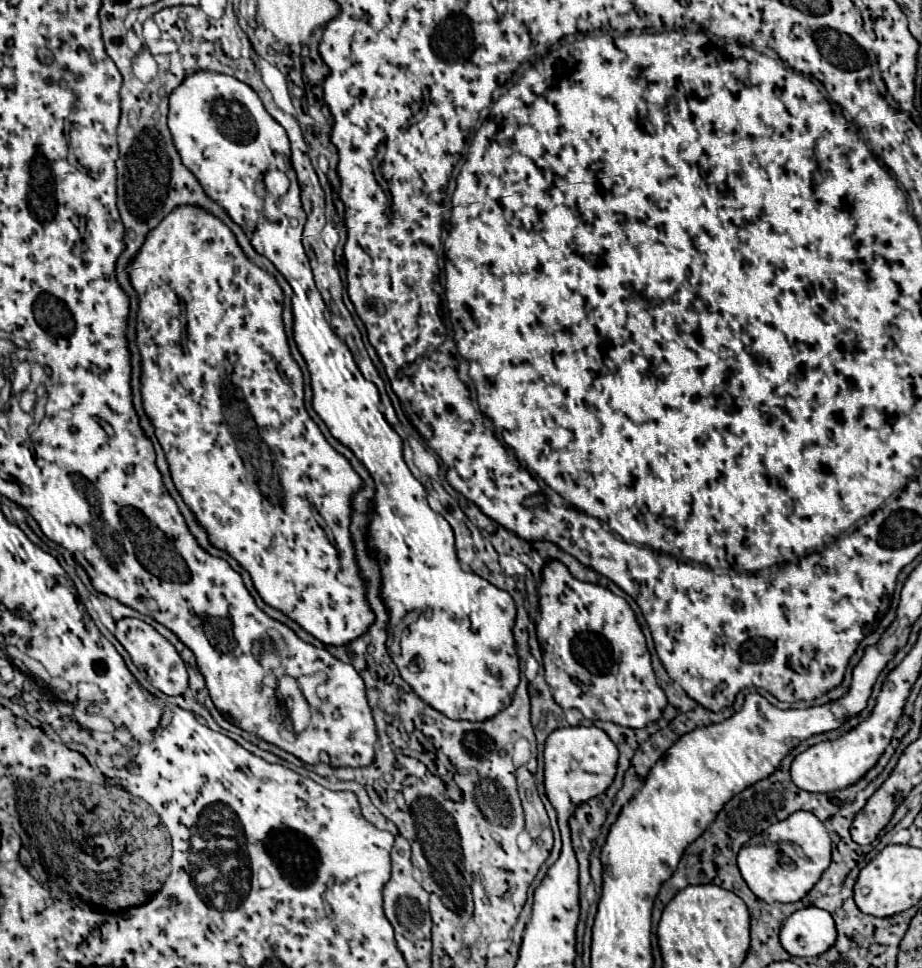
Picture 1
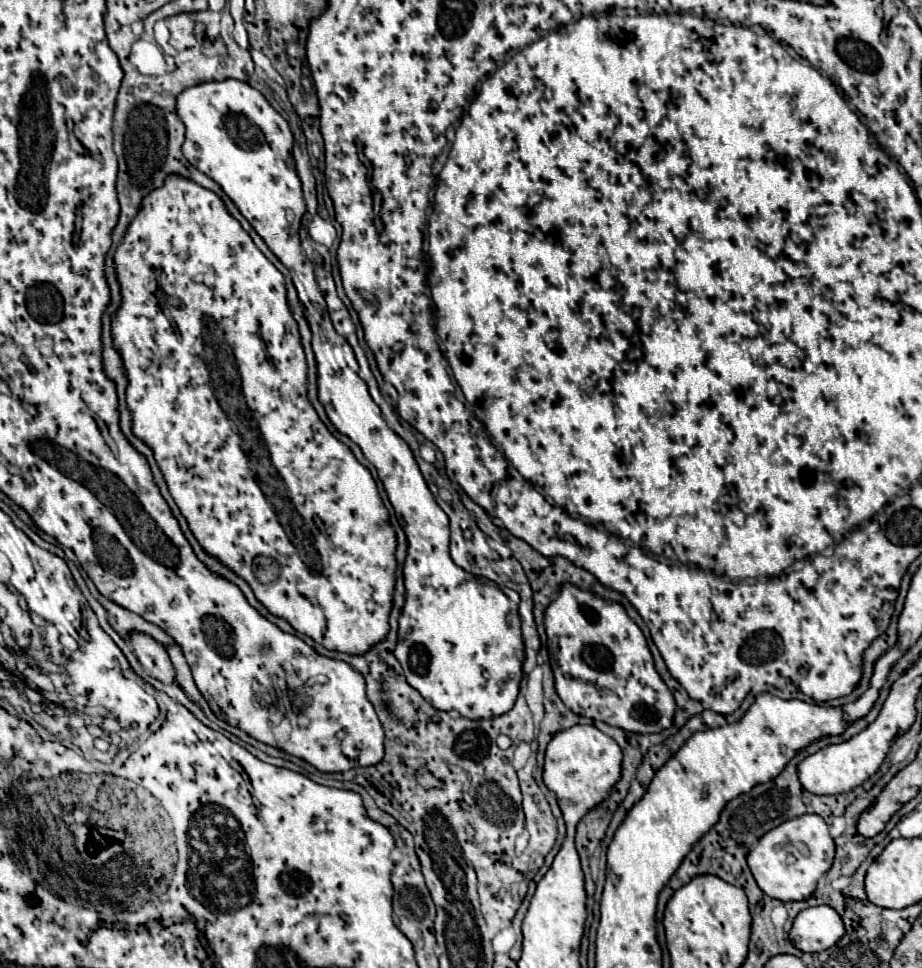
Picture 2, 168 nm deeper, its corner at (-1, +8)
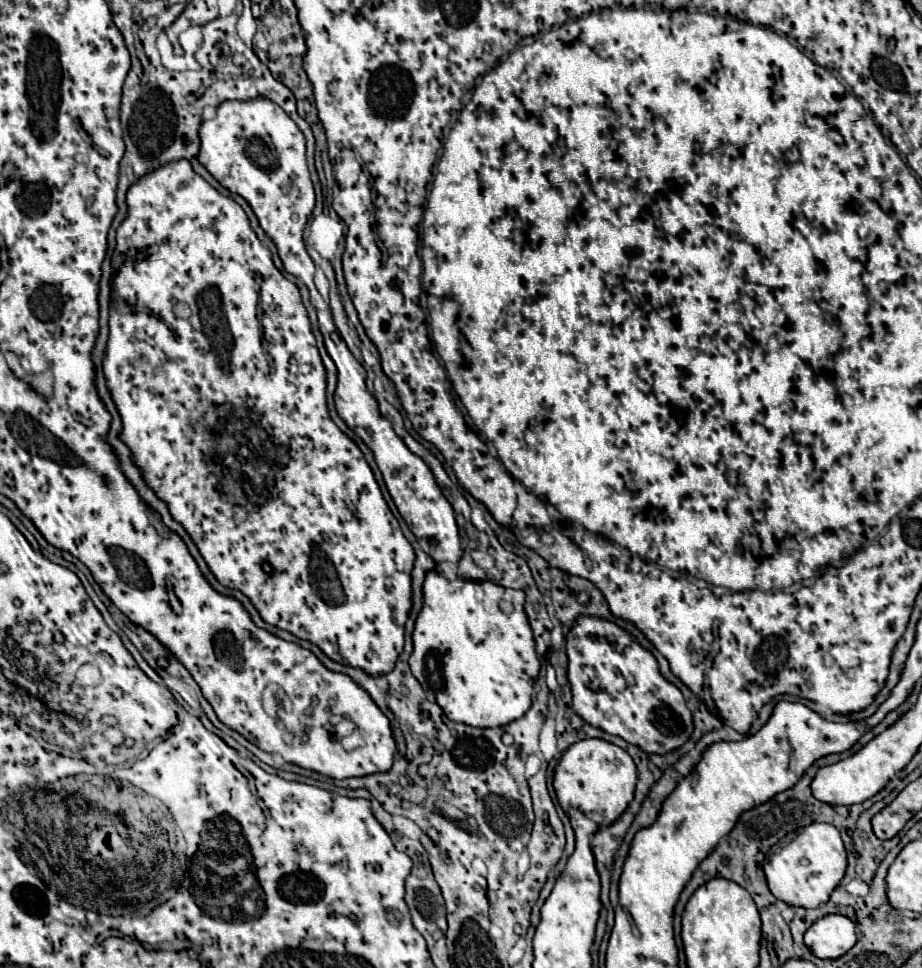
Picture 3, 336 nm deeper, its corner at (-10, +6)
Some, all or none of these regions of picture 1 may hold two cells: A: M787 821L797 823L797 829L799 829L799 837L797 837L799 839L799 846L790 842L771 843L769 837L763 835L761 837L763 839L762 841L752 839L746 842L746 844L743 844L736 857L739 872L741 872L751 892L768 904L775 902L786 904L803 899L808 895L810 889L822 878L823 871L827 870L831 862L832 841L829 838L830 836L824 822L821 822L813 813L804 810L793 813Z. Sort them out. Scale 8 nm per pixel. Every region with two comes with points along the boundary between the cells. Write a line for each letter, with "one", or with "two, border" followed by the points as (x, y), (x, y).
A: one

